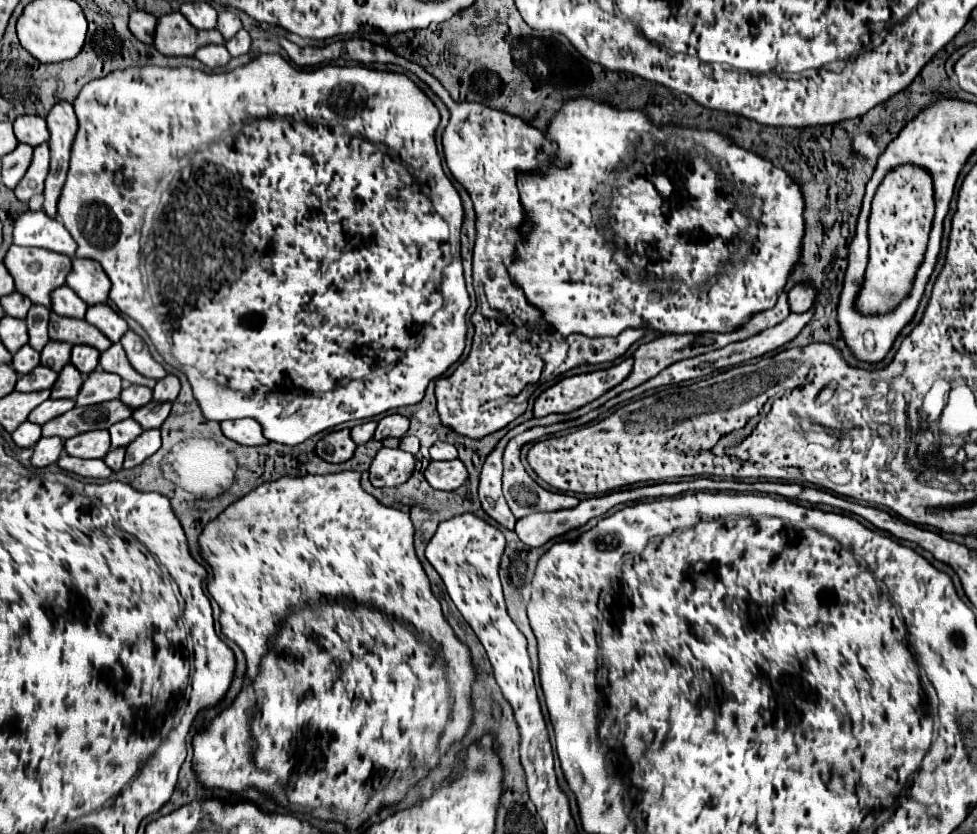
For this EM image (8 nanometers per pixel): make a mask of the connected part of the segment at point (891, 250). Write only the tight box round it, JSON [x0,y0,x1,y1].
[858,165,932,313]

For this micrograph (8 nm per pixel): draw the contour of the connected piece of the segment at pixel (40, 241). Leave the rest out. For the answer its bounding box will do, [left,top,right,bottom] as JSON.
[14,211,76,257]

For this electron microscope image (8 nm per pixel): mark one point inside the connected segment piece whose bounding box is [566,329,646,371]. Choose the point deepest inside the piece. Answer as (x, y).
(587, 351)

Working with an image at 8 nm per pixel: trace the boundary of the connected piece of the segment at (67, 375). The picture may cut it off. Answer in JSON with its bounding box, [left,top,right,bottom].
[50,363,84,399]

